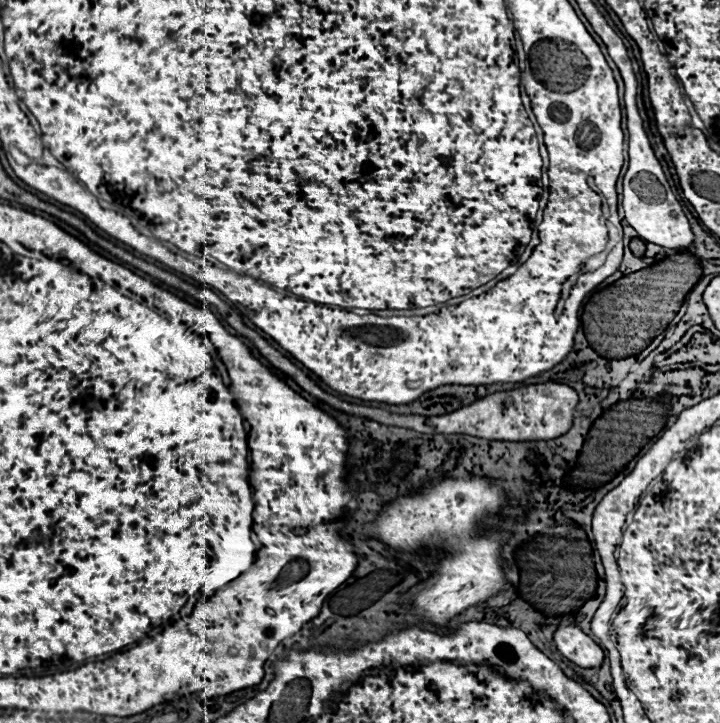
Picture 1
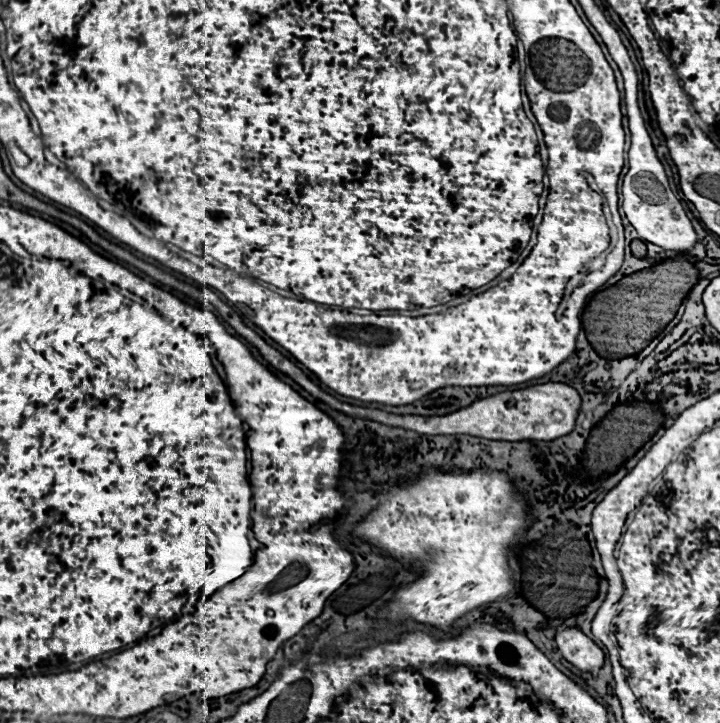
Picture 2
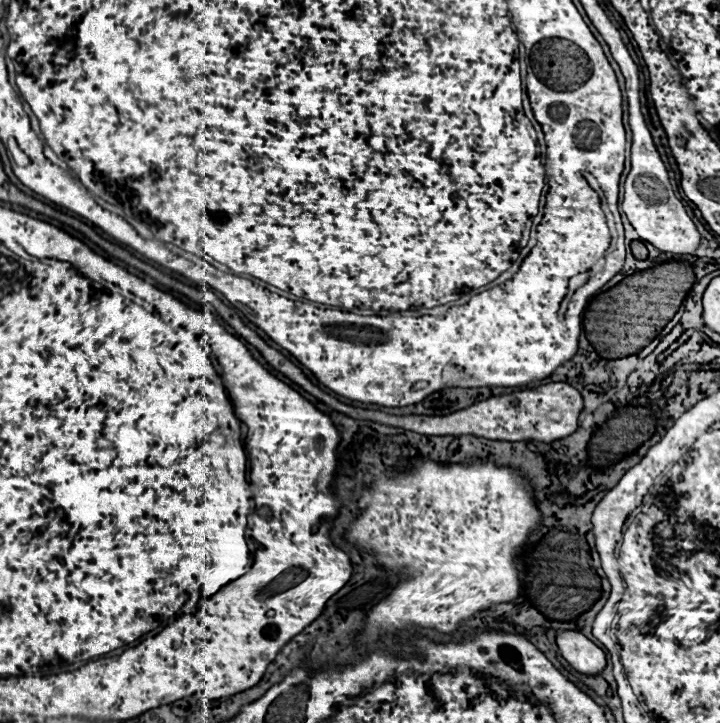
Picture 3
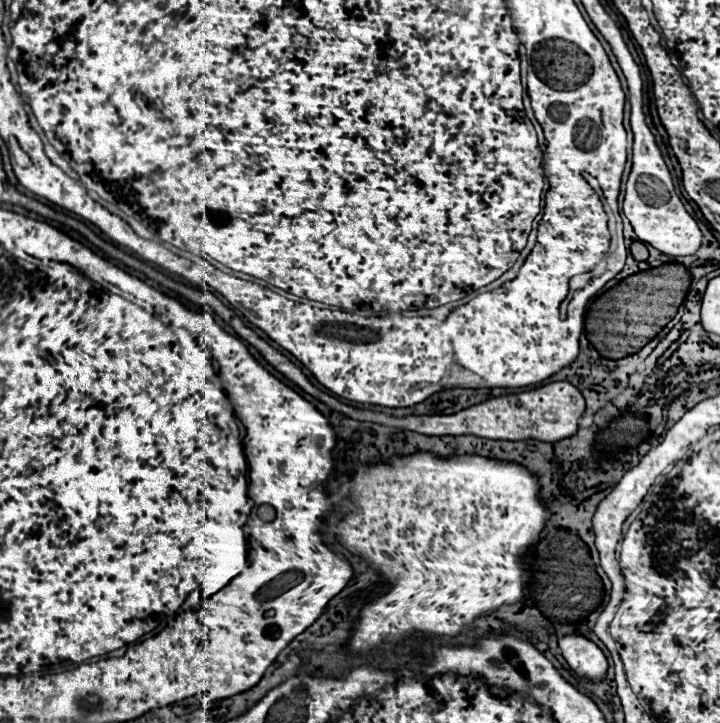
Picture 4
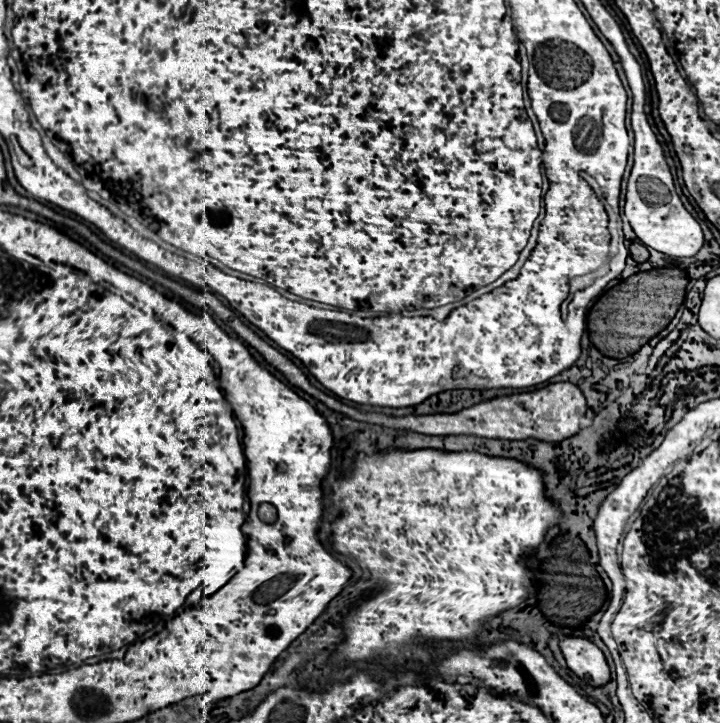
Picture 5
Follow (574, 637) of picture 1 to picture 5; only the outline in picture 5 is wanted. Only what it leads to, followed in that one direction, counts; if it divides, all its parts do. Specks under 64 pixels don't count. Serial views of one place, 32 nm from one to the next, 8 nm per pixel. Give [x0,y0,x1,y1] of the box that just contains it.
[560,636,610,686]

